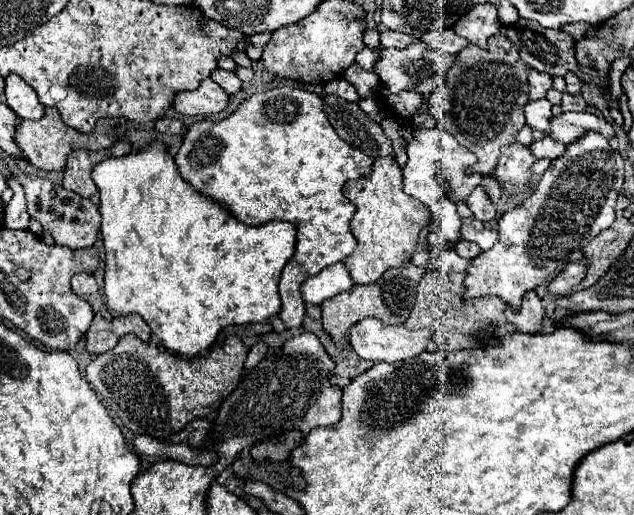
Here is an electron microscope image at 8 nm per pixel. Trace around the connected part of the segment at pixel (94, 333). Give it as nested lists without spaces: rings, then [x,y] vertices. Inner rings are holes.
[[[95,315],[87,335],[85,335],[85,347],[91,355],[99,355],[103,351],[109,351],[117,345],[117,341],[123,335],[135,335],[143,343],[151,341],[151,333],[147,323],[139,315],[125,315],[125,317],[115,317],[111,321],[101,319],[101,315]]]

